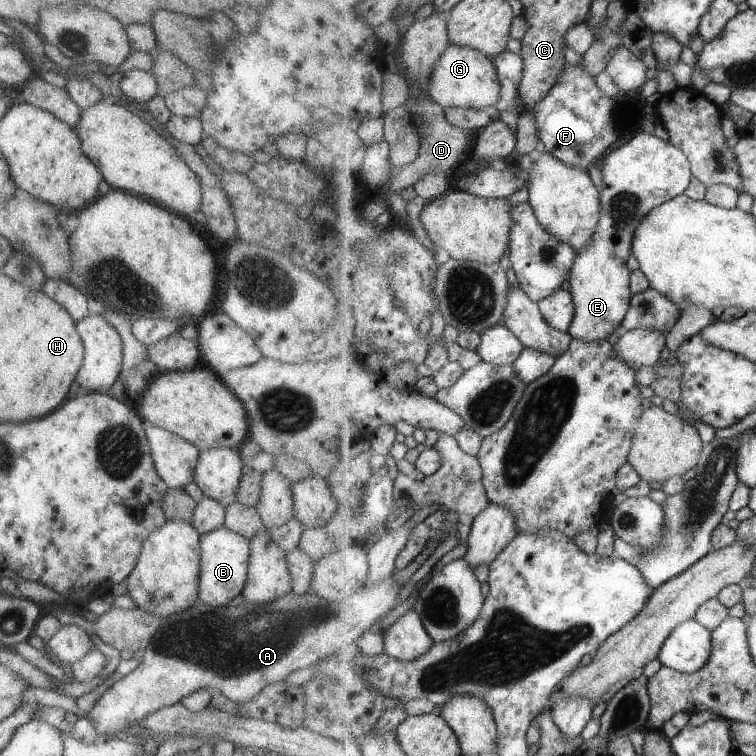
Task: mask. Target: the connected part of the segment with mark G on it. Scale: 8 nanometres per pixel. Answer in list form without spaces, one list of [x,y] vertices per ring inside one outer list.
[[[450,43],[431,76],[427,92],[434,101],[445,108],[484,109],[497,104],[502,95],[502,84],[497,76],[494,58],[471,47]]]

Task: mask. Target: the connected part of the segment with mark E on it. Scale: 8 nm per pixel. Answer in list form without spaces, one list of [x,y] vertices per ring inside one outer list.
[[[642,131],[631,140],[621,145],[613,152],[609,152],[600,161],[603,174],[602,185],[599,186],[602,213],[600,222],[592,243],[580,251],[570,274],[570,288],[576,304],[575,318],[568,330],[574,339],[591,341],[604,341],[613,334],[613,330],[620,328],[624,318],[632,307],[632,288],[630,287],[632,271],[627,268],[627,260],[631,258],[633,239],[637,234],[640,224],[647,218],[653,208],[673,200],[676,196],[683,195],[695,178],[689,157],[670,140],[661,138]]]

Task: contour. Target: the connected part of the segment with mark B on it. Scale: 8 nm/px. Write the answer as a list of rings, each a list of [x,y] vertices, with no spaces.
[[[223,526],[200,534],[199,546],[198,599],[212,607],[225,607],[229,600],[242,591],[245,584],[250,553],[249,539]]]

